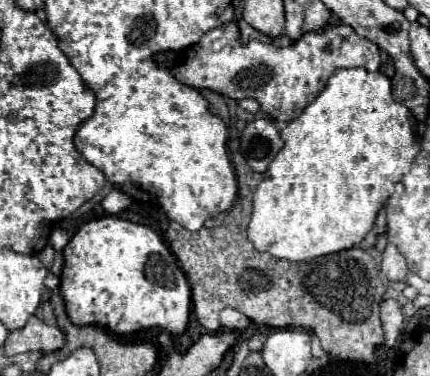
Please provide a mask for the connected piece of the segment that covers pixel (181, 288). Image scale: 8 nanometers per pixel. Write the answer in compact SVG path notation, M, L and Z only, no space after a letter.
M117 216L91 220L79 228L63 250L65 266L61 280L61 296L73 324L101 326L115 334L131 334L147 328L163 328L171 334L181 334L189 322L191 288L173 252L165 246L161 236L149 226L141 226Z

